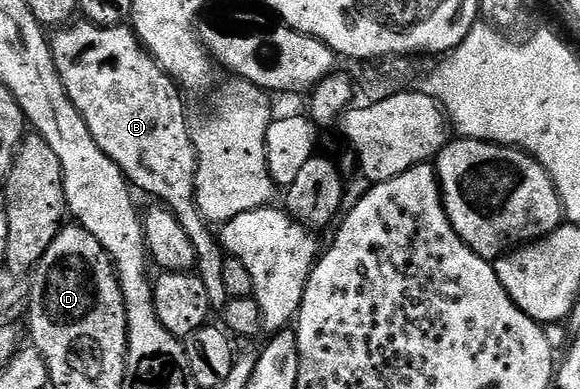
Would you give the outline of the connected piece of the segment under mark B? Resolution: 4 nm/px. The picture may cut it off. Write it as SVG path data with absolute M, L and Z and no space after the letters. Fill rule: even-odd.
M79 20L56 29L50 35L49 41L53 64L61 76L61 84L65 84L69 100L73 100L73 108L77 108L85 124L89 124L89 132L93 132L97 148L101 148L101 152L105 152L105 156L109 156L109 160L113 160L113 164L121 168L121 172L136 191L144 190L145 193L160 198L158 201L175 214L177 221L189 236L190 243L196 249L194 269L205 284L205 292L209 292L212 311L224 311L229 301L225 292L225 251L216 231L215 234L211 231L214 229L197 208L197 156L193 126L190 121L187 123L187 106L182 98L184 95L175 79L159 67L157 59L143 47L134 29L127 24L98 26L86 20Z

